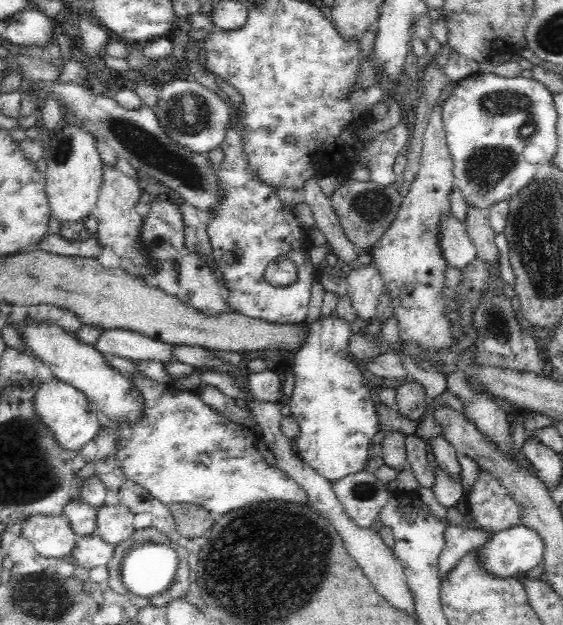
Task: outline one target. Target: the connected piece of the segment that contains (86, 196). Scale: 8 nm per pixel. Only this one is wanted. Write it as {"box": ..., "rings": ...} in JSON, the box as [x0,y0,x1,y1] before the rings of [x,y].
{"box":[46,124,102,223],"rings":[[[74,124],[61,126],[46,139],[46,193],[51,215],[62,223],[86,221],[96,207],[102,179],[101,157],[94,147],[94,136]]]}

